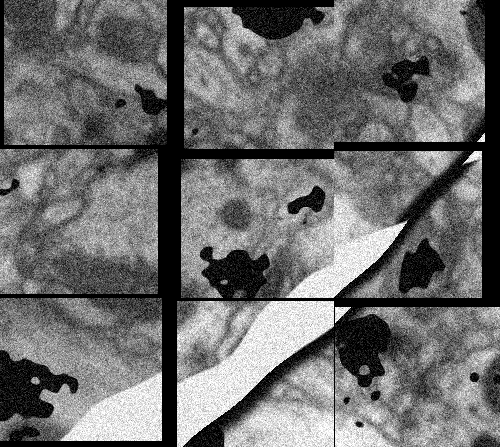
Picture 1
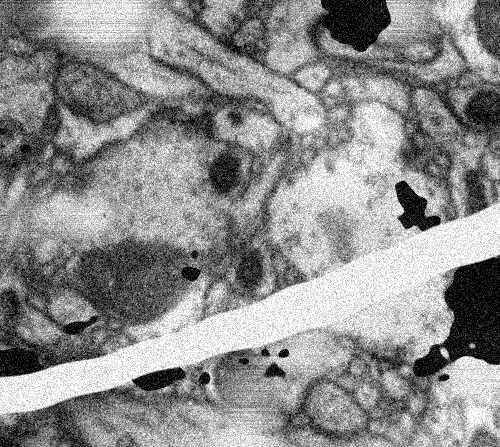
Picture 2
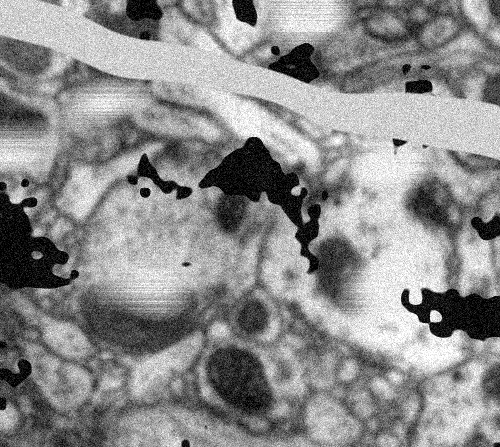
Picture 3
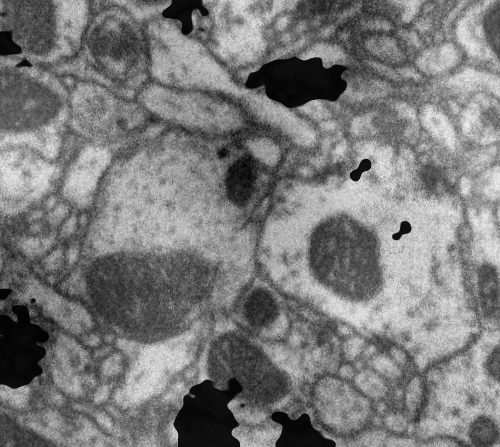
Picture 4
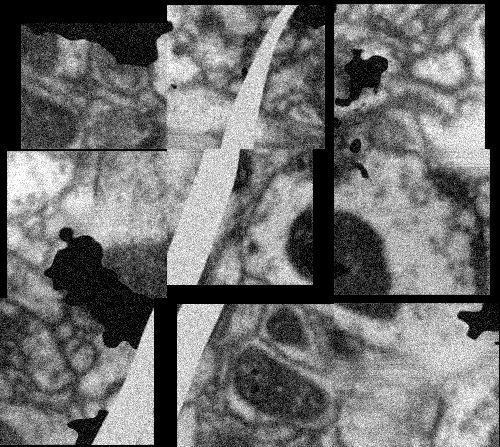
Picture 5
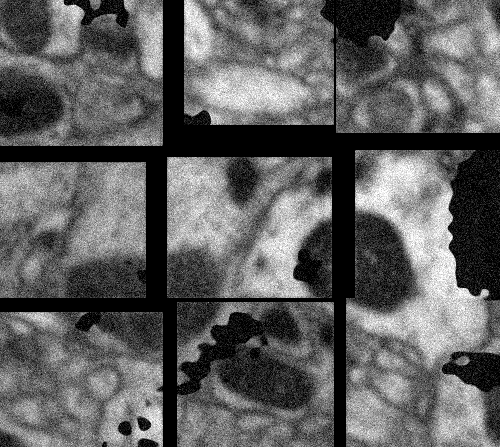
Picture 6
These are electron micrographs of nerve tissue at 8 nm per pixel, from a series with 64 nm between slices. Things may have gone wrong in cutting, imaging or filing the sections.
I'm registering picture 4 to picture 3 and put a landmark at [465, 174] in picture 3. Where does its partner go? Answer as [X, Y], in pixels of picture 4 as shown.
[470, 151]

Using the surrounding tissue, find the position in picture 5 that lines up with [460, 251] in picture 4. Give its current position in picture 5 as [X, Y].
[470, 258]

